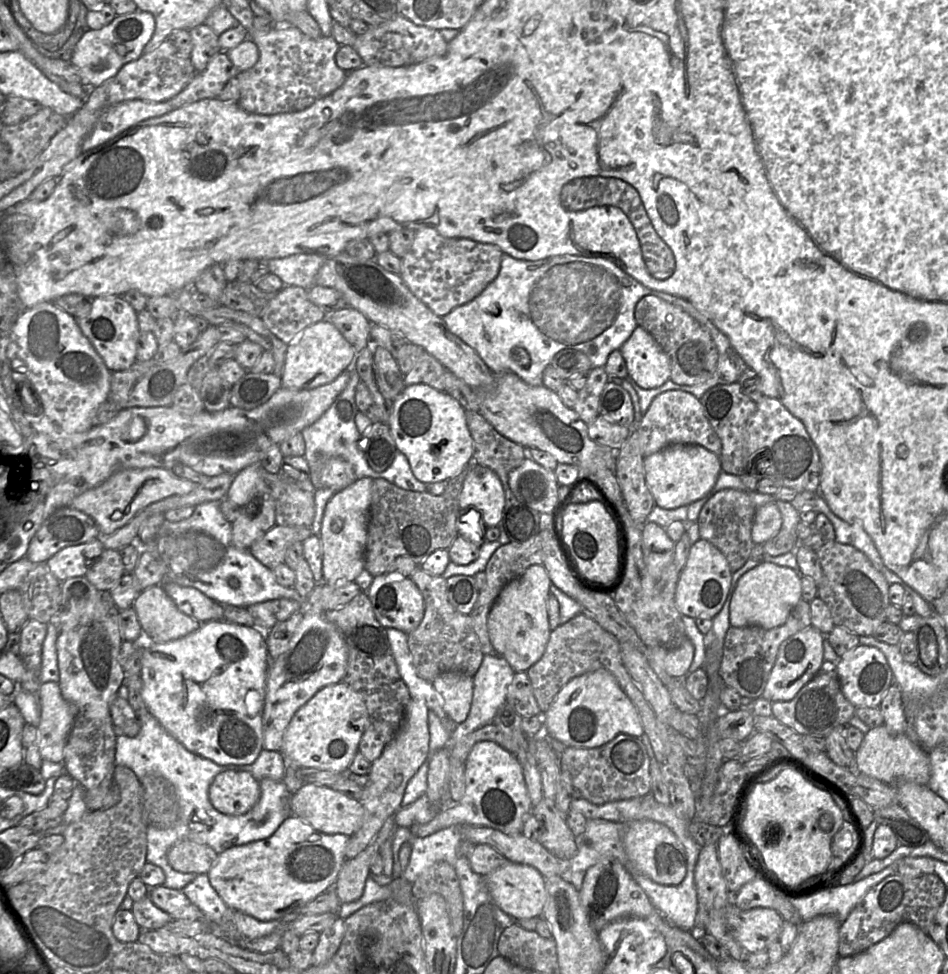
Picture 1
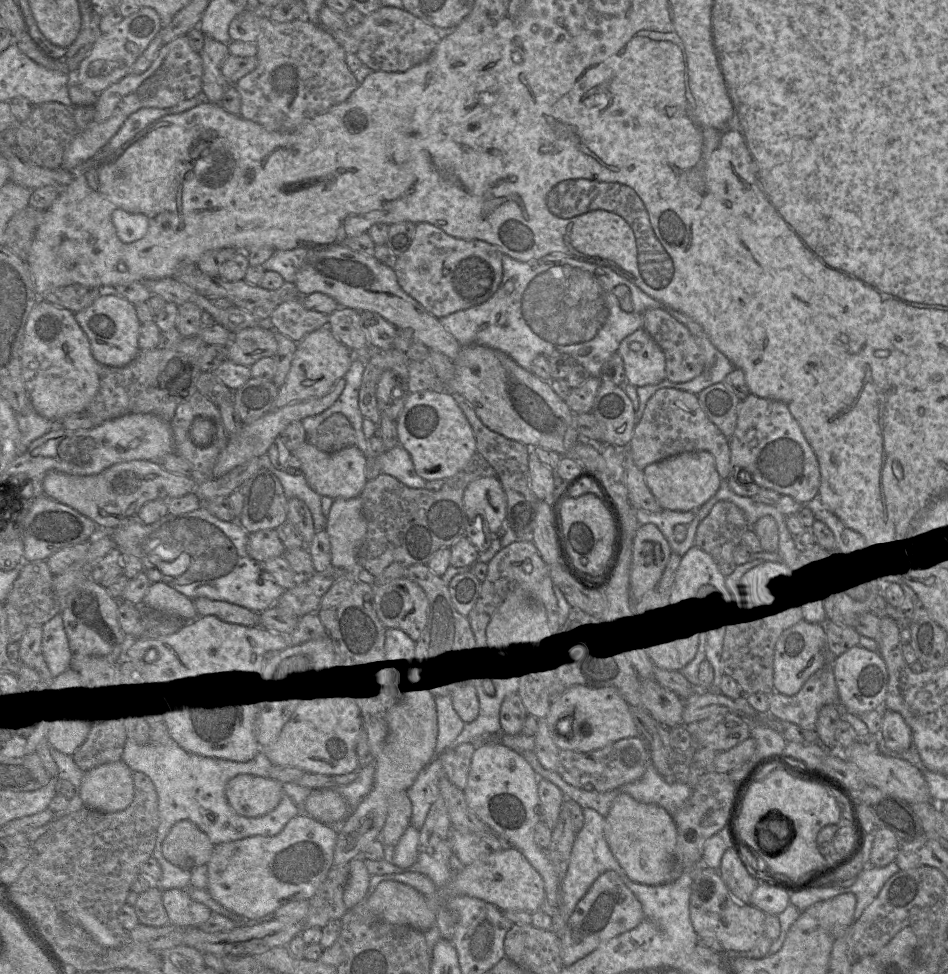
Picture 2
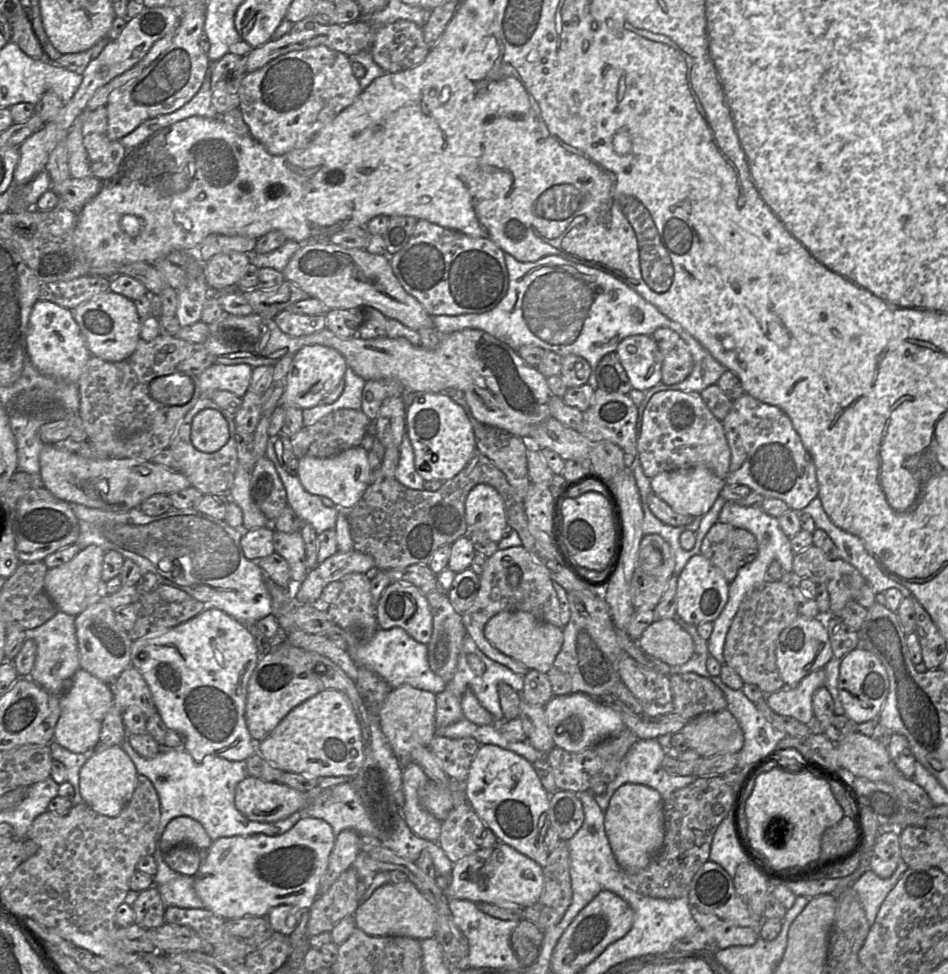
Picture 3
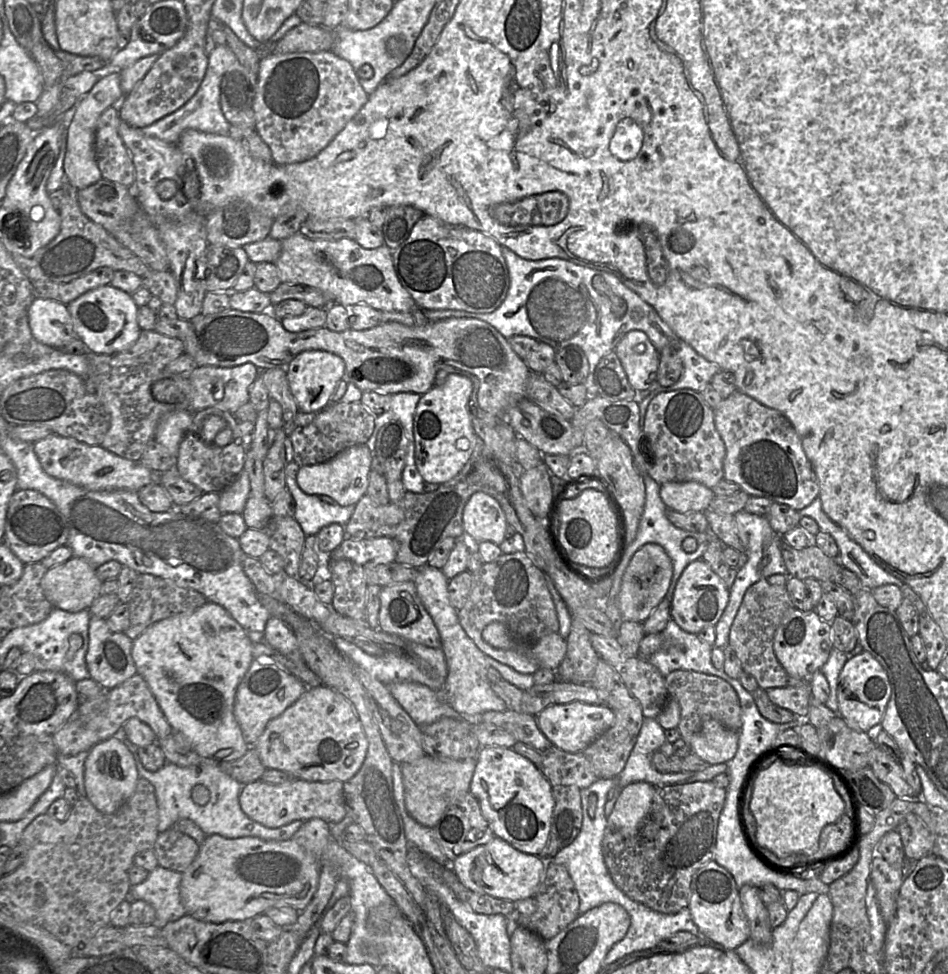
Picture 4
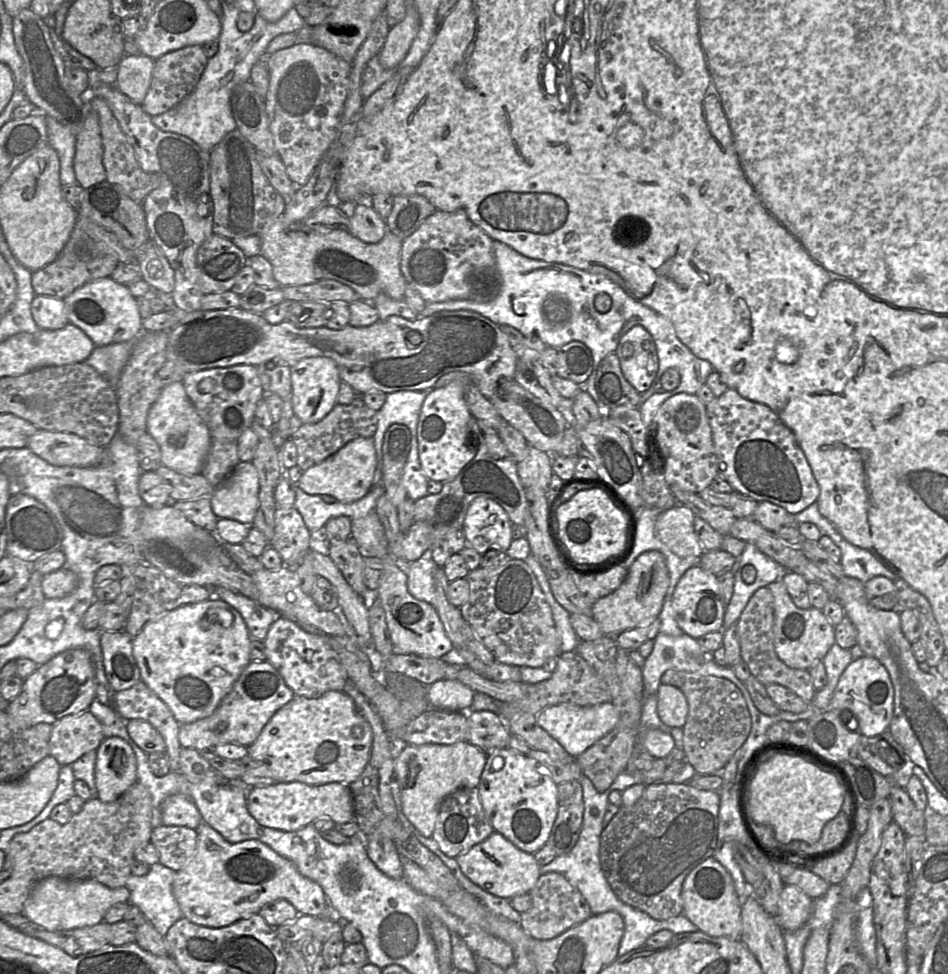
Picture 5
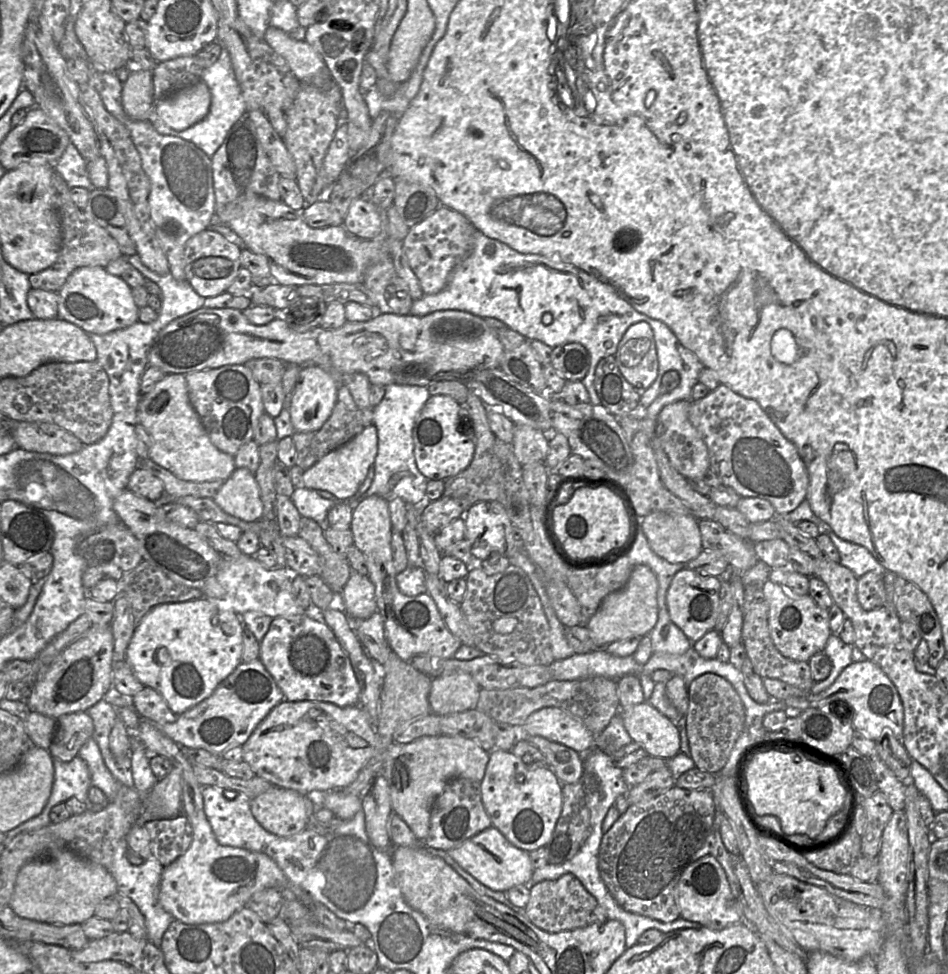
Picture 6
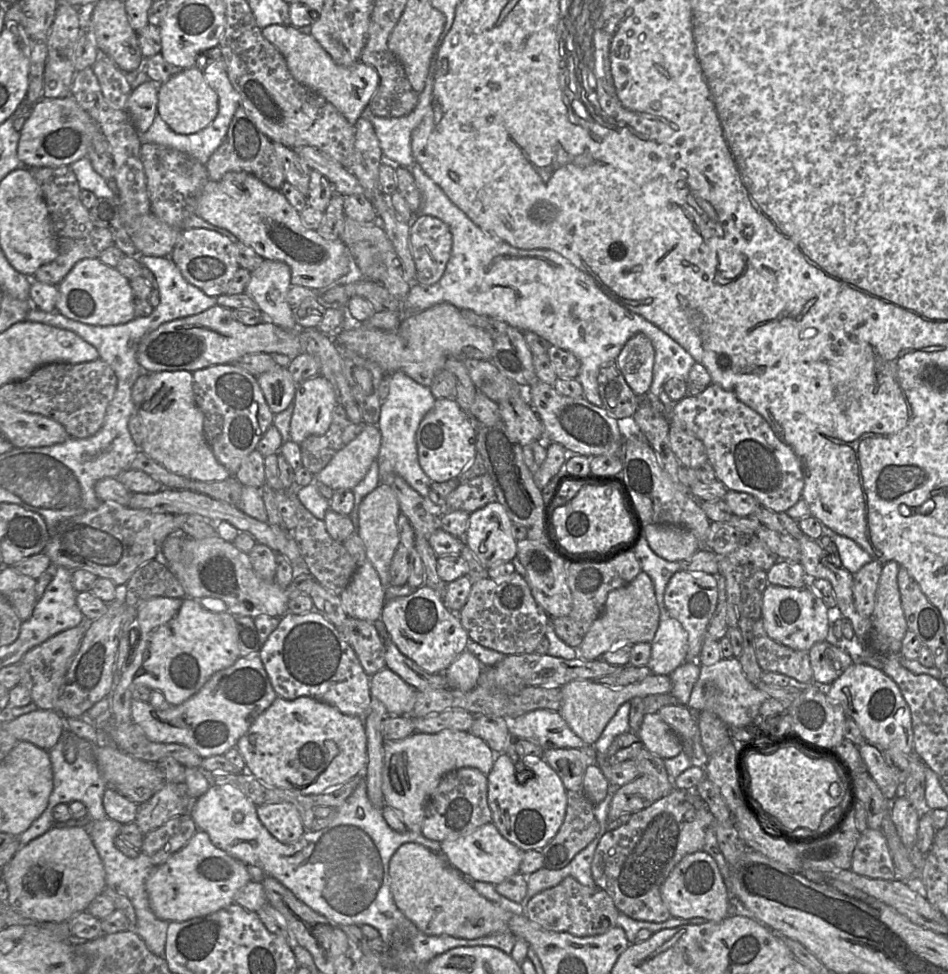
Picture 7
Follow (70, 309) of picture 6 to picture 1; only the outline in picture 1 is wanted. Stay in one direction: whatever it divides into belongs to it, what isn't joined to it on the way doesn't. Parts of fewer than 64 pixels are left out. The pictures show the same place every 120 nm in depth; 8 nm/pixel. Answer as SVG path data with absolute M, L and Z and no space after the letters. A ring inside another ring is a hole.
M108 295L92 299L89 314L76 321L111 372L127 370L137 361L138 341L141 334L137 312L121 296Z

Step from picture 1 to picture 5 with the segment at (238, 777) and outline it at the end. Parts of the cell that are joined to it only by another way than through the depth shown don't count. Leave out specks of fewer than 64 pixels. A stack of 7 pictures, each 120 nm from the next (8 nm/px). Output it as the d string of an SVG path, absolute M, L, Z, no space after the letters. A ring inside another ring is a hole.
M294 781L249 787L247 809L260 825L287 832L311 825L321 817L328 817L336 824L355 821L354 802L349 785L340 782L308 785Z

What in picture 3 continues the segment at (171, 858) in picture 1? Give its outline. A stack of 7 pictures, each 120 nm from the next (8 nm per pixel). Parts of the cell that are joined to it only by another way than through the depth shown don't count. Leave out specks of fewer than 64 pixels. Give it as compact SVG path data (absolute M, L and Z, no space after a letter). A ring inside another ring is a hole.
M179 816L170 820L165 827L159 840L159 846L163 854L180 844L188 844L205 852L212 842L198 821L188 816Z

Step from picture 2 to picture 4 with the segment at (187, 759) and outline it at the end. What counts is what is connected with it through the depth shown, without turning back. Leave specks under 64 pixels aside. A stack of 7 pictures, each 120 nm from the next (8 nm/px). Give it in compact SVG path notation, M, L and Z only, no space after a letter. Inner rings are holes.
M131 741L125 742L125 744L133 754L139 776L148 780L155 788L158 806L158 833L171 828L180 819L189 819L207 836L218 834L230 839L251 836L263 840L283 841L292 838L305 822L295 820L278 828L268 828L251 820L243 812L239 804L239 794L242 786L245 784L241 784L225 773L220 768L219 761L216 759L202 759L198 765L187 767L166 762L159 770L151 772L144 768L137 753L138 747ZM195 785L204 785L209 790L210 799L203 806L195 804L192 800L191 792Z

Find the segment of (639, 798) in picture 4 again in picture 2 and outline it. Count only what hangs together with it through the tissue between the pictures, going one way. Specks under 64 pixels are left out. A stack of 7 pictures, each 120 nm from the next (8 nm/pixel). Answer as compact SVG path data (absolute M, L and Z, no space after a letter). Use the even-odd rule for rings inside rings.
M620 794L606 816L606 838L614 857L634 882L663 885L677 880L682 874L674 819L656 804L641 803L628 794Z

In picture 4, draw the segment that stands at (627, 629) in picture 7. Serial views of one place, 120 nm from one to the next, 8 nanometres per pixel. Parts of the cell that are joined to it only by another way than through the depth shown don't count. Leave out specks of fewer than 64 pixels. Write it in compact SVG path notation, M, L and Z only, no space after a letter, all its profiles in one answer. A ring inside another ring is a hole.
M647 543L632 556L624 571L619 593L618 607L623 621L643 623L665 598L673 576L673 564L665 549L656 543Z

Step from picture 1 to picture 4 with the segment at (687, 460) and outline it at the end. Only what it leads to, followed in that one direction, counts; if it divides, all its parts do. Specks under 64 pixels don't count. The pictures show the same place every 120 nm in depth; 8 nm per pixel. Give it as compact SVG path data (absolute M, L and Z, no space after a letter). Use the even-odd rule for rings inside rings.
M694 481L660 485L660 497L666 507L679 513L706 511L714 496L710 488Z

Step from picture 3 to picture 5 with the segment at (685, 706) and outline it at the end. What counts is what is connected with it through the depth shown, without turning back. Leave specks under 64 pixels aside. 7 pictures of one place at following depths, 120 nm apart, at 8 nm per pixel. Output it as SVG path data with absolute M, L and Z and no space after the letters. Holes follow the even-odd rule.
M672 669L662 675L661 683L679 688L688 702L688 715L682 727L686 761L694 767L696 774L720 773L735 752L744 744L751 730L751 716L741 691L726 678Z

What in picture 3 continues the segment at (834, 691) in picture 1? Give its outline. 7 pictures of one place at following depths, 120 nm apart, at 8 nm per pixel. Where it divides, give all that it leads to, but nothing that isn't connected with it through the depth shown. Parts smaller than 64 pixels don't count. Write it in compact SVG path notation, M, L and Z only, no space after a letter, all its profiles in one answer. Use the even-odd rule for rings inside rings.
M816 670L804 677L796 687L784 686L783 689L766 695L767 703L775 713L792 717L815 729L813 695L817 689L825 686L825 681L825 670Z

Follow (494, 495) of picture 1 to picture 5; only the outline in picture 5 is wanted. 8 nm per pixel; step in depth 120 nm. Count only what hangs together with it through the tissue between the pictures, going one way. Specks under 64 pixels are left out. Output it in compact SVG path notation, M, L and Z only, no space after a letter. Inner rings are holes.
M485 497L475 498L469 505L462 526L466 542L479 554L483 555L490 547L497 547L506 552L512 542L510 518L501 505Z

